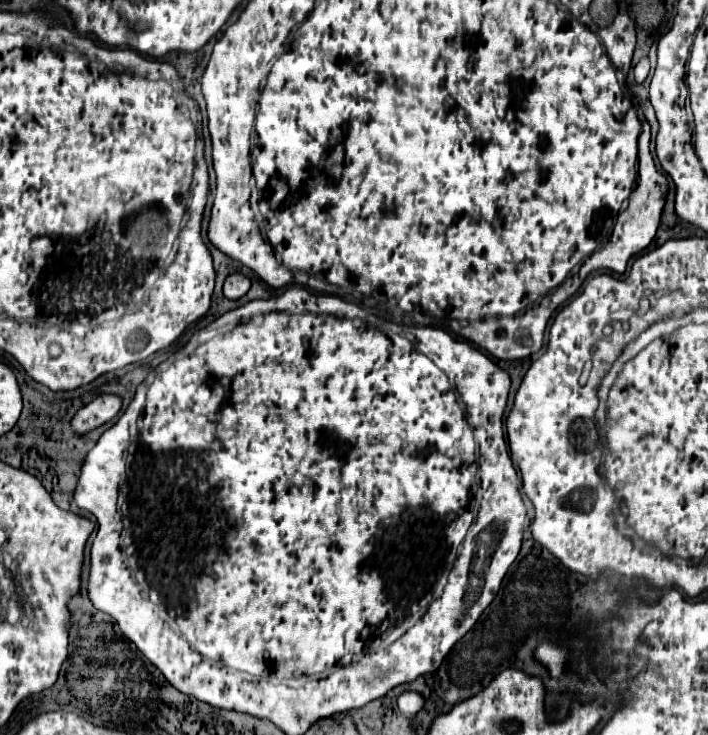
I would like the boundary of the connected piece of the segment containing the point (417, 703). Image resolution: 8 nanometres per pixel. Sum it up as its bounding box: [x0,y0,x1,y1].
[397,691,425,717]

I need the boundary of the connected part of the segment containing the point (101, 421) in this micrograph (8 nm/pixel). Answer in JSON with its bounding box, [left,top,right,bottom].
[71,395,121,437]

